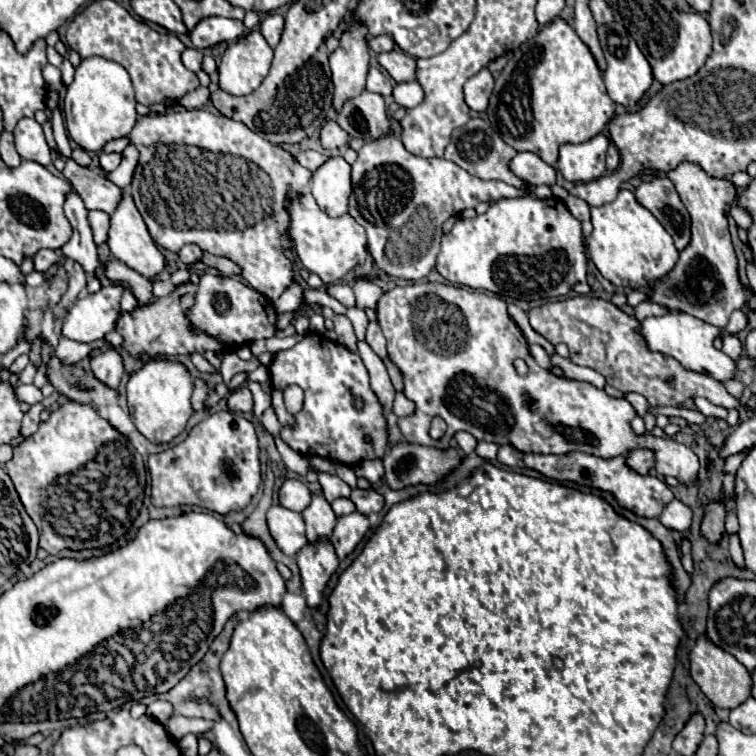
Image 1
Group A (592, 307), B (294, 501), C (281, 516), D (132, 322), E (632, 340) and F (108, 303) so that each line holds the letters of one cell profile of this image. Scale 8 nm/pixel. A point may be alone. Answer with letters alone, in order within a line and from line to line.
A E
B
C
D
F

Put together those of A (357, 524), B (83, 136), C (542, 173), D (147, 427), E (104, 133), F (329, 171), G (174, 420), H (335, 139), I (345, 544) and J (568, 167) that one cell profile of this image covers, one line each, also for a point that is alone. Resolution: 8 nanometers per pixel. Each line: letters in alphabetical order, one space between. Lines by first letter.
A I
B E
C
D G
F
H
J

